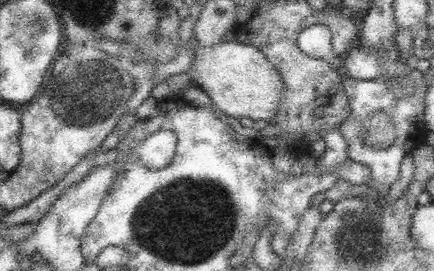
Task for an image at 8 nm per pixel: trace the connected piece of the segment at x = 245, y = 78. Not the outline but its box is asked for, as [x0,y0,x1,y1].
[191,40,283,123]

